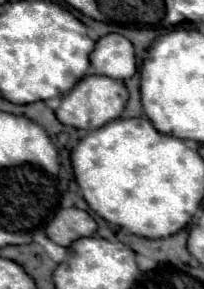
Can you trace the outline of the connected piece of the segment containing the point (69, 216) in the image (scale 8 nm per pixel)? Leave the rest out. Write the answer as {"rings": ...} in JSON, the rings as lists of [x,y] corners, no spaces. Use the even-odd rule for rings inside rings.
{"rings":[[[76,207],[60,209],[56,217],[46,225],[46,235],[62,247],[70,247],[80,237],[90,237],[96,233],[96,221]]]}

